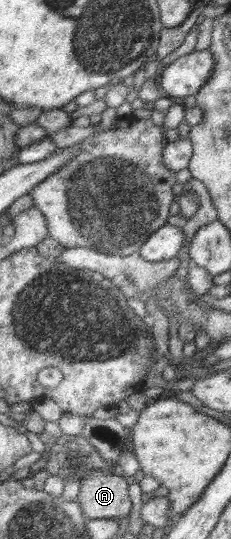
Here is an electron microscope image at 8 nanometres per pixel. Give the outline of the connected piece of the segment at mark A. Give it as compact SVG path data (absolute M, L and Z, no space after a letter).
M98 469L83 478L83 490L78 499L84 507L84 513L91 519L124 519L132 511L132 501L128 497L128 481L119 470Z

